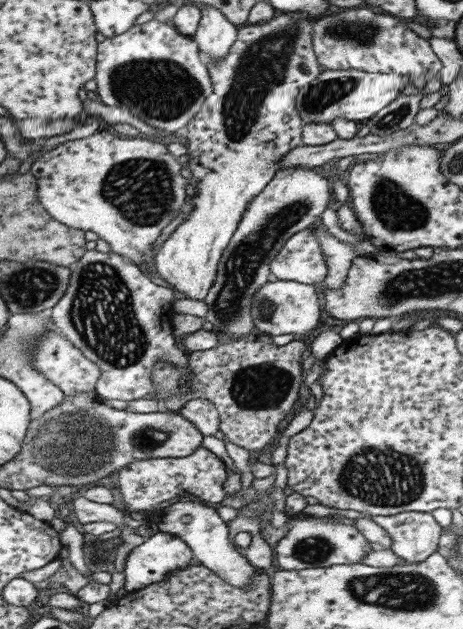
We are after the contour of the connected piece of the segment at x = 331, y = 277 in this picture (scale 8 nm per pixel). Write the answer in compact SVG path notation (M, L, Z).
M315 220L309 224L315 237L319 240L321 251L325 256L325 265L327 268L326 278L322 285L325 288L338 288L345 281L351 260L356 256L365 256L379 250L368 240L361 240L358 244L345 244L336 240L321 223L321 220Z

